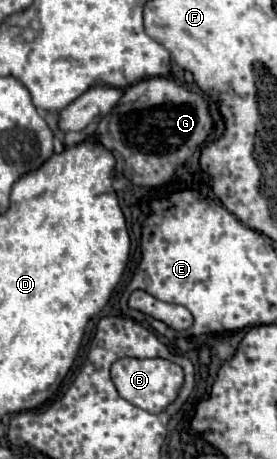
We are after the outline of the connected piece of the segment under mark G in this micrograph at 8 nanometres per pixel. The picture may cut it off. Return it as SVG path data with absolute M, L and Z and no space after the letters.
M150 77L126 89L120 103L98 123L96 139L114 153L116 171L124 173L126 179L134 181L134 185L158 187L172 179L176 167L184 165L194 155L194 151L212 135L212 131L214 131L214 119L210 115L210 107L204 97L176 85L166 77Z

